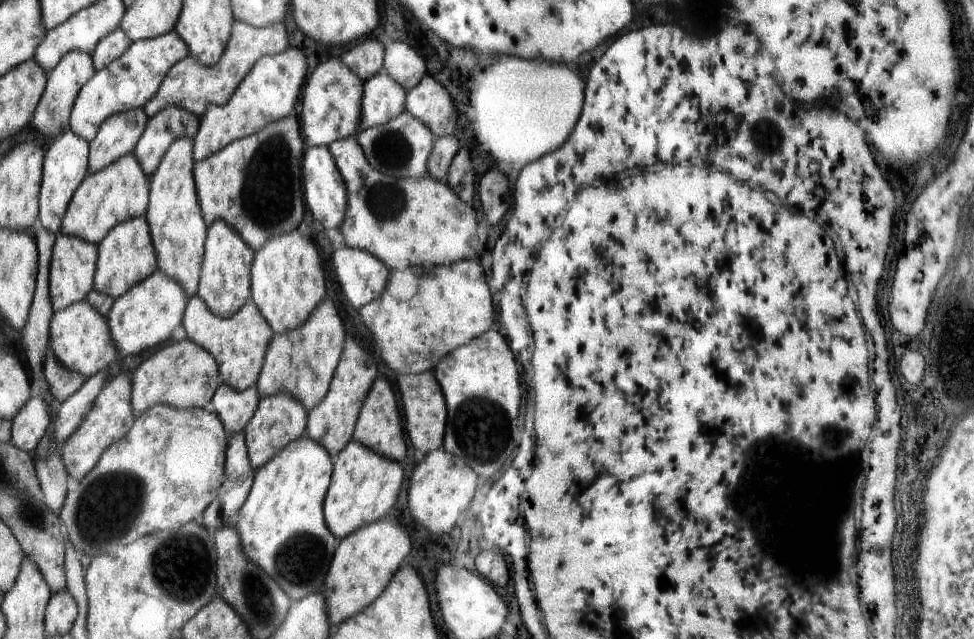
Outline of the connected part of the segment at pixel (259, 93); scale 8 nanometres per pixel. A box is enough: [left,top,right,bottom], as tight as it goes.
[193,46,308,162]

